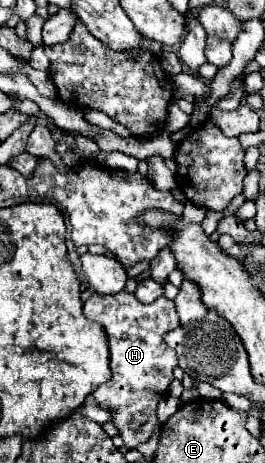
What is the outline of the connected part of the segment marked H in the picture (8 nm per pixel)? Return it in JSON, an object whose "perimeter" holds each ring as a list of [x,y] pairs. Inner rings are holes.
{"perimeter":[[[121,291],[117,295],[99,295],[93,293],[85,305],[83,305],[85,315],[91,321],[97,321],[105,327],[107,333],[107,343],[109,343],[109,367],[111,367],[111,379],[107,383],[103,383],[95,393],[93,399],[99,407],[105,407],[111,411],[111,423],[119,429],[125,445],[141,445],[147,443],[153,437],[155,427],[159,427],[159,419],[157,419],[157,405],[163,399],[163,395],[167,395],[173,377],[173,369],[177,367],[177,353],[165,345],[163,335],[173,331],[175,327],[179,327],[179,317],[175,313],[175,303],[165,299],[165,297],[157,297],[153,303],[143,305],[135,299],[133,293]]]}

